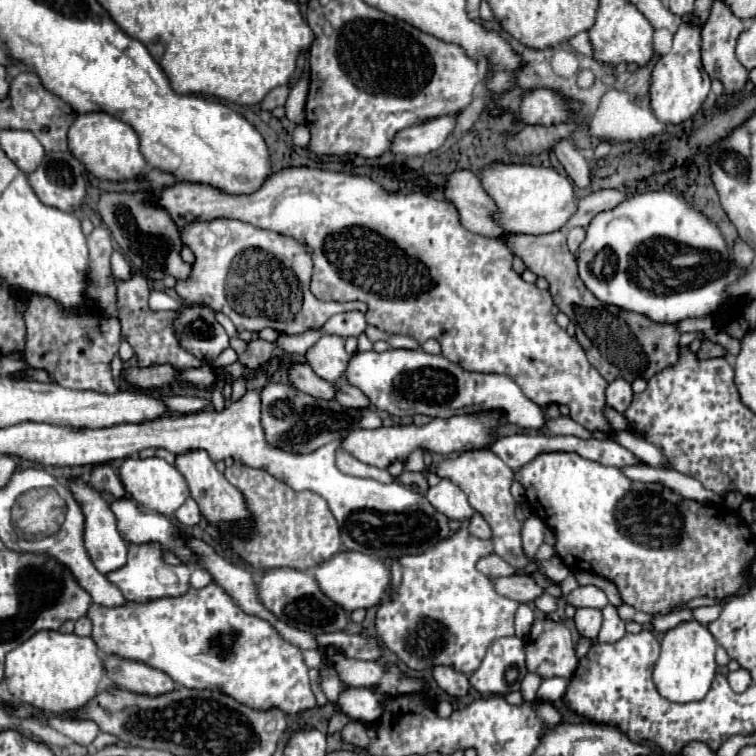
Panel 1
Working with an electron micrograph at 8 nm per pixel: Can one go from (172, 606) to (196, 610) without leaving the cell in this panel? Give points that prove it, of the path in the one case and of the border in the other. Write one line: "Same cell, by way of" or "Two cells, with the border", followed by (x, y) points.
Same cell, by way of (184, 606)

